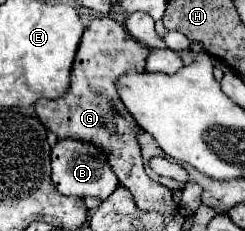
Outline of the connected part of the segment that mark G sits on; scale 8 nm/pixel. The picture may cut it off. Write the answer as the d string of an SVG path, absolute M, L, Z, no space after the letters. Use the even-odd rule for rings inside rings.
M111 16L93 18L85 30L91 30L91 32L85 32L81 38L81 44L73 62L69 92L57 100L37 100L35 102L37 116L47 130L57 134L59 140L75 138L75 140L85 140L85 142L93 142L101 146L109 154L109 162L119 182L127 190L131 190L137 206L141 210L149 210L149 212L155 210L161 214L169 214L177 208L173 200L173 192L145 174L143 162L141 162L141 150L135 138L139 126L133 120L133 116L127 112L127 108L123 106L119 94L115 92L115 80L123 72L145 70L149 46L133 40L127 34L127 30Z

